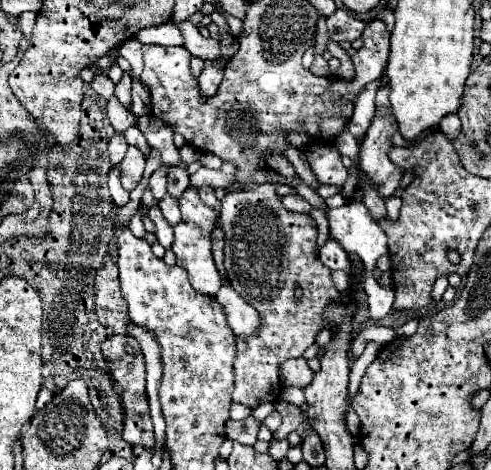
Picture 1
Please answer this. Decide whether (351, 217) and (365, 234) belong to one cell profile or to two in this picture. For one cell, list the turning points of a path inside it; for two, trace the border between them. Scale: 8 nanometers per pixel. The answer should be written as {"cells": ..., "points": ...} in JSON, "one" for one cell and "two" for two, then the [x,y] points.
{"cells":"one","points":[[359,224]]}

